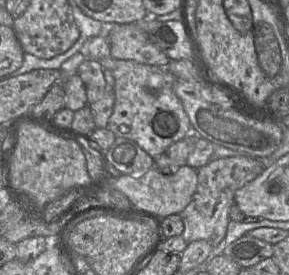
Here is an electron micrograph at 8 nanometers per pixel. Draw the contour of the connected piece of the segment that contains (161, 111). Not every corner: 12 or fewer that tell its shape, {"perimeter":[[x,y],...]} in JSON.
{"perimeter":[[101,59],[107,128],[156,157],[191,132],[167,67]]}

